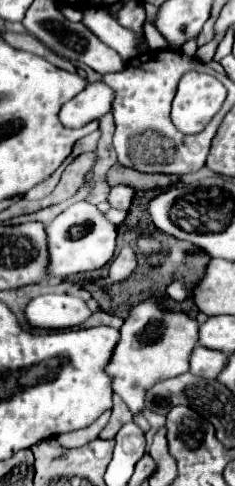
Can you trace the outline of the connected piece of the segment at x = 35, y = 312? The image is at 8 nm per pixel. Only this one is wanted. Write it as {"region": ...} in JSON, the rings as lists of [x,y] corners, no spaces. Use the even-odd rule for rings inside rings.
{"region":[[[42,295],[28,303],[26,317],[30,325],[42,329],[68,329],[82,325],[92,311],[86,301],[72,295]]]}

